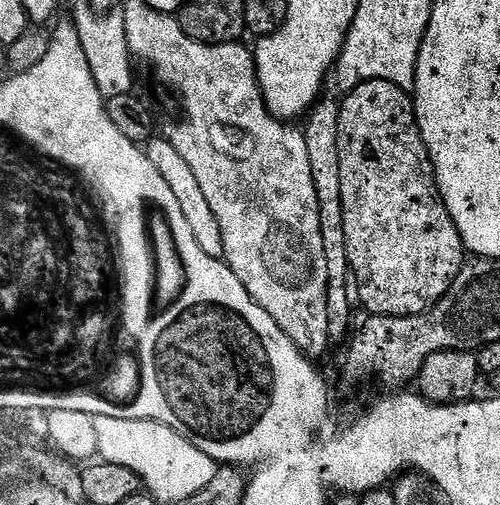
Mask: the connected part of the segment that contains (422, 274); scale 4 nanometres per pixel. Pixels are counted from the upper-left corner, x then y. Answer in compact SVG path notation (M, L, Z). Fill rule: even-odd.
M371 79L347 92L340 103L338 117L338 161L342 169L348 265L359 306L361 303L368 315L390 317L417 315L430 309L447 293L454 277L465 267L466 248L440 198L436 171L418 129L413 96L381 79Z

